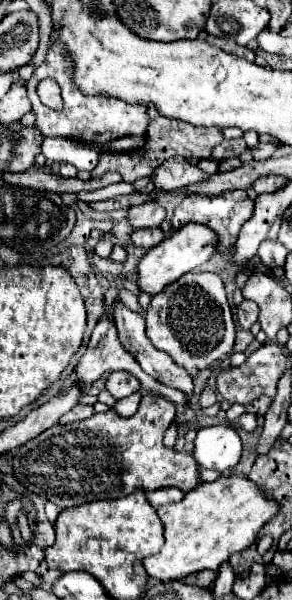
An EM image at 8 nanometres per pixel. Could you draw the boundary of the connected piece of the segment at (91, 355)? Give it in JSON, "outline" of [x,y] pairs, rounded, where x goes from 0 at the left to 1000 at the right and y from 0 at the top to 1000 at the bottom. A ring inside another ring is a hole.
{"outline":[[[366,525],[366,528],[353,528],[353,532],[325,542],[325,548],[318,548],[318,555],[312,555],[312,565],[305,565],[305,575],[298,575],[298,585],[291,585],[291,592],[277,595],[277,602],[264,605],[264,612],[250,615],[250,622],[243,622],[236,632],[243,632],[257,642],[271,642],[277,648],[298,648],[298,645],[305,645],[325,632],[339,632],[353,622],[366,622],[366,618],[401,618],[401,615],[421,615],[421,618],[455,622],[462,628],[476,628],[476,635],[483,635],[483,642],[490,642],[497,652],[531,655],[531,658],[558,658],[565,665],[606,672],[613,682],[640,675],[634,658],[620,658],[606,648],[579,648],[579,645],[565,645],[558,638],[538,638],[531,632],[517,632],[517,628],[469,608],[469,602],[455,598],[455,592],[442,592],[442,588],[421,582],[421,575],[408,572],[408,558],[401,558],[401,548],[394,548],[394,535],[387,535],[380,525]]]}

